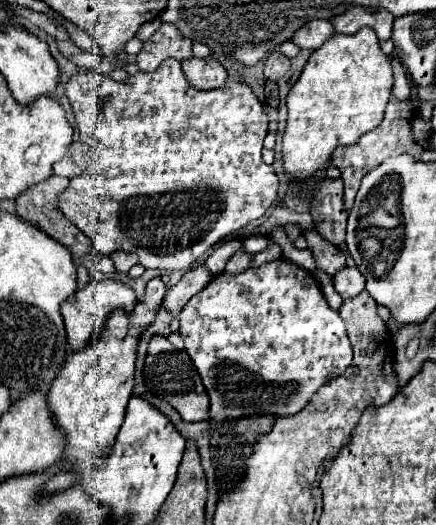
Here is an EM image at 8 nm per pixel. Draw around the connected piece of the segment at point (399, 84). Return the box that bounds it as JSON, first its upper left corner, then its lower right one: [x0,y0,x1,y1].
[393,58,411,100]

